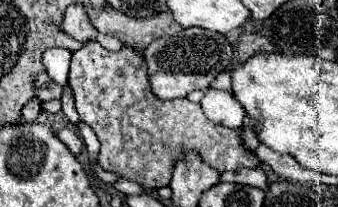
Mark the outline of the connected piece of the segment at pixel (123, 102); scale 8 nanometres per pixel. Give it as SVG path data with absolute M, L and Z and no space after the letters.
M88 42L72 56L68 84L74 88L80 118L96 132L102 144L98 164L108 172L140 182L146 188L162 188L168 186L172 164L184 150L200 152L204 162L220 174L226 170L260 166L256 154L240 148L240 130L208 122L200 104L188 98L156 100L148 88L144 58L130 46L108 52L98 42Z

